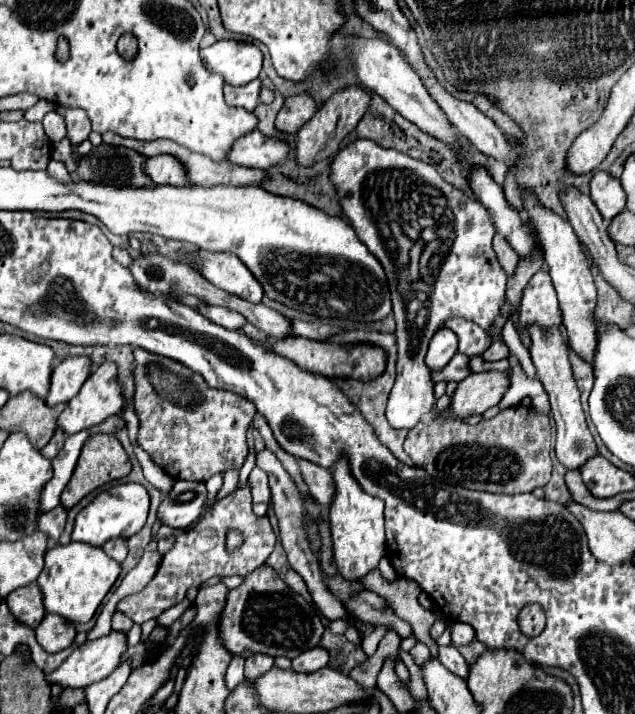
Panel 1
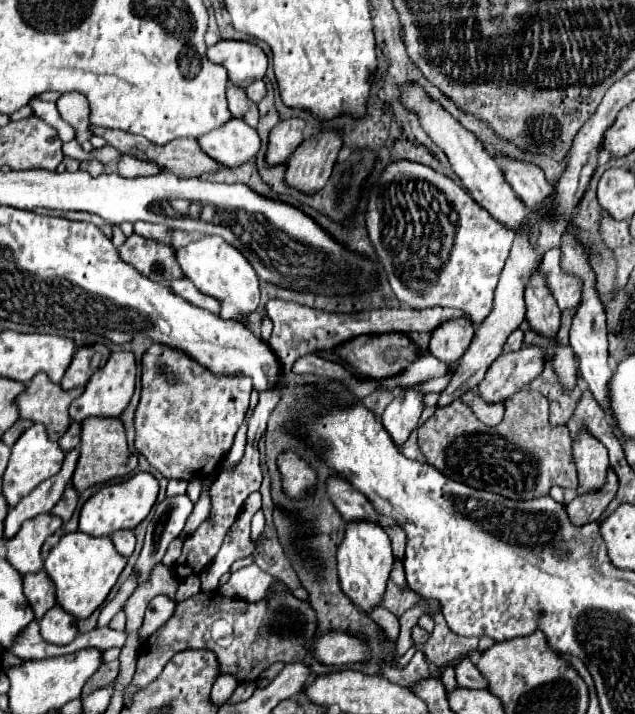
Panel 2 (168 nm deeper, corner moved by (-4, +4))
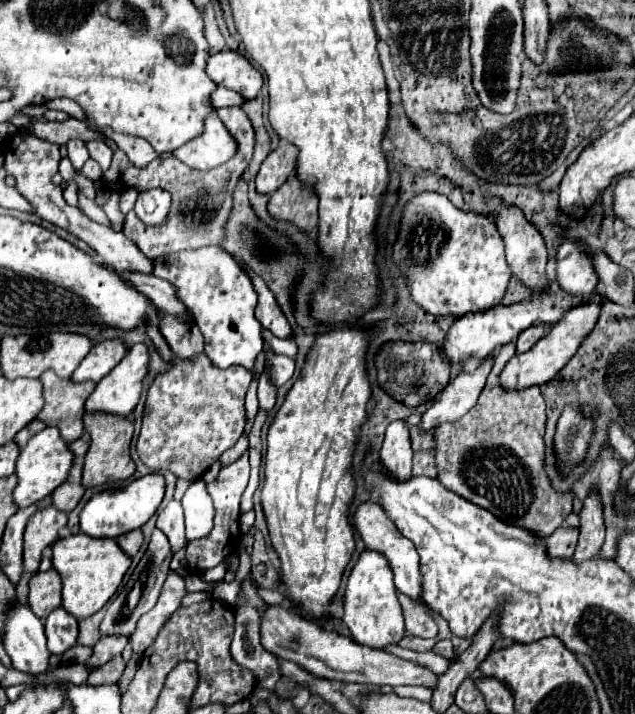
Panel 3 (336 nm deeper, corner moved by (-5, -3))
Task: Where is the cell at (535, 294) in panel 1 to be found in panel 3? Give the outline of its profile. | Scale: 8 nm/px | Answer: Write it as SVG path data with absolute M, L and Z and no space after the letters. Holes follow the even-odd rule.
M564 241L556 253L556 277L558 285L572 295L590 297L598 285L592 261L574 241Z

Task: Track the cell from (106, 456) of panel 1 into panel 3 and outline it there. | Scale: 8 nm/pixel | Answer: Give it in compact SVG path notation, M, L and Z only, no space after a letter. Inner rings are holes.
M86 413L84 415L84 431L90 435L90 449L86 453L84 471L82 471L82 485L96 487L110 481L128 479L134 475L136 467L130 457L130 441L132 441L132 421L128 417L118 417L110 413Z

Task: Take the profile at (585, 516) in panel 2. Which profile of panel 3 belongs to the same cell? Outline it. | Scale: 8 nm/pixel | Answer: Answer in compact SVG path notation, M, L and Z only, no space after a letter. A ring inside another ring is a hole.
M558 527L548 537L548 551L552 557L572 557L578 543L578 527Z

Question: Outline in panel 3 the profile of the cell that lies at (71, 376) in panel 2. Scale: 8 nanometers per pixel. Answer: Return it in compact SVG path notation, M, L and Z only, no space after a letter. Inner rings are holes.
M104 341L94 345L86 355L86 359L82 359L78 369L74 371L72 375L74 383L82 383L82 381L98 383L110 369L118 365L124 353L126 353L126 347L122 341Z

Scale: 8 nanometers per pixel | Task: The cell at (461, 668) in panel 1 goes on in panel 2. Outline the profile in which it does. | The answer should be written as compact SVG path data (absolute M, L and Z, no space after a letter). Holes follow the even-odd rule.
M469 658L461 660L461 664L455 666L455 672L457 672L457 682L461 688L487 690L487 680L483 678L483 674L477 670L477 666Z

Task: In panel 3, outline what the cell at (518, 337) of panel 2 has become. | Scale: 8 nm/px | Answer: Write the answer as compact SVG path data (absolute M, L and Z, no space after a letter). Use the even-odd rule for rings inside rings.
M532 325L528 327L526 331L522 331L522 335L518 335L518 341L516 341L516 351L518 353L524 353L528 351L538 339L544 337L544 325Z

